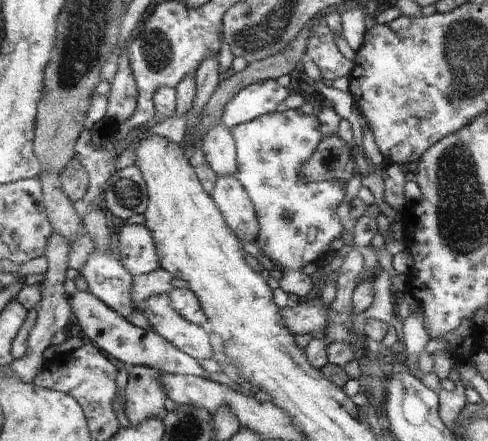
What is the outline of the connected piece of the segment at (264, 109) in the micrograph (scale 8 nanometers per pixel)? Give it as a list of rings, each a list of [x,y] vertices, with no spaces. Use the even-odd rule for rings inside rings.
[[[275,79],[251,84],[241,90],[227,104],[222,117],[222,124],[229,129],[233,129],[248,121],[275,113],[277,106],[298,89],[294,85],[283,88],[275,82]]]

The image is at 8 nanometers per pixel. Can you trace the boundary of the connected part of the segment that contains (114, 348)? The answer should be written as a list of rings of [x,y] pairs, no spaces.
[[[89,290],[86,292],[77,291],[70,296],[69,300],[74,311],[76,327],[119,365],[144,365],[165,373],[194,375],[205,379],[211,378],[212,374],[209,374],[197,362],[197,359],[193,359],[189,354],[172,346],[171,342],[168,342],[157,332],[147,332],[139,326],[133,326],[131,322],[119,316],[115,310],[112,310],[103,300],[94,296]]]

